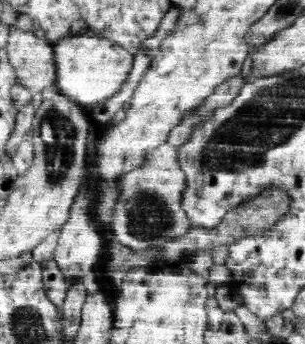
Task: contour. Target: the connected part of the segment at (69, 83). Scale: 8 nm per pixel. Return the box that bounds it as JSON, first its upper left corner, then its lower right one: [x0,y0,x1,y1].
[52,27,135,108]

